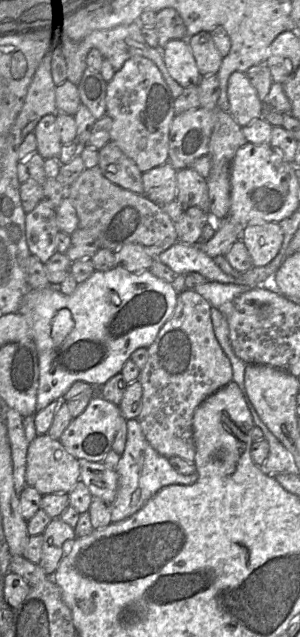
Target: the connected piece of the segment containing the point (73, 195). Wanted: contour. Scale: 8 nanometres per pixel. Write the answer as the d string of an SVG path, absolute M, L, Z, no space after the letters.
M99 166L85 168L79 177L66 188L66 197L73 204L78 228L96 237L100 248L112 252L124 245L138 244L147 254L157 257L178 240L175 223L169 215L143 194L137 194L109 181Z

